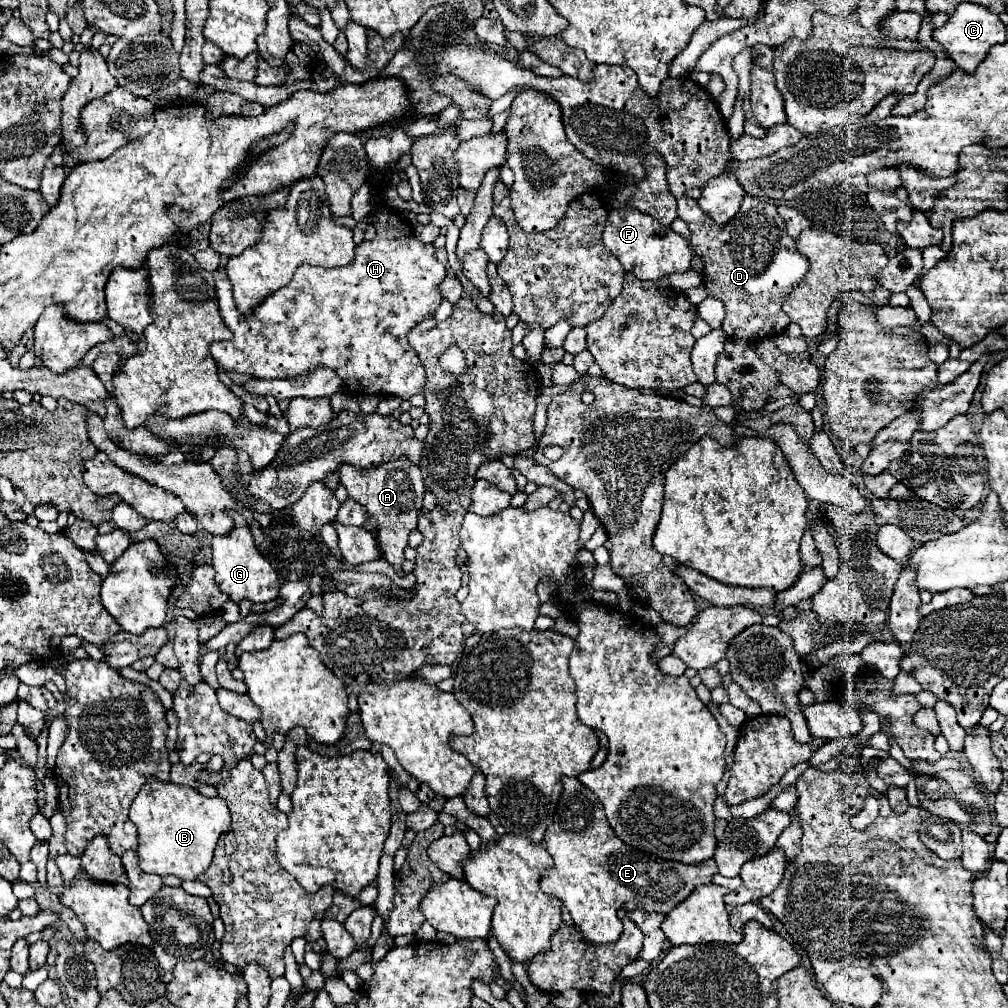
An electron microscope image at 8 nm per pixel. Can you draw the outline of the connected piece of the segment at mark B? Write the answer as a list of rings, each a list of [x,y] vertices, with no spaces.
[[[155,778],[149,780],[131,802],[129,818],[137,826],[141,870],[159,876],[173,874],[181,880],[197,880],[197,876],[209,868],[219,838],[229,832],[231,826],[229,808],[219,796],[207,798],[195,788],[173,782],[163,784]]]

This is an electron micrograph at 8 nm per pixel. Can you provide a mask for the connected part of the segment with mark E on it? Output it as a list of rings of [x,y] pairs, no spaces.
[[[563,778],[563,794],[555,812],[555,822],[545,832],[545,844],[547,852],[553,856],[555,866],[547,870],[541,878],[541,890],[559,898],[563,906],[569,910],[573,924],[581,930],[583,938],[589,944],[607,944],[615,942],[621,936],[623,924],[617,916],[619,910],[647,910],[647,912],[659,912],[669,914],[677,904],[681,904],[697,886],[709,884],[711,878],[717,874],[717,866],[713,860],[707,860],[703,864],[679,864],[669,860],[659,860],[651,854],[645,854],[625,842],[621,842],[613,828],[607,822],[607,816],[603,812],[603,804],[599,798],[585,788],[577,778]]]

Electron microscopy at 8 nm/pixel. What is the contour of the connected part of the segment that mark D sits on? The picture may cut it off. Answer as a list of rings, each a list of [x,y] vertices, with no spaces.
[[[681,196],[677,200],[677,214],[687,222],[693,234],[691,248],[705,260],[705,288],[725,306],[727,316],[721,326],[723,332],[729,338],[745,340],[763,340],[781,334],[791,322],[791,318],[781,310],[781,304],[809,272],[809,262],[797,250],[795,240],[787,234],[777,206],[769,200],[745,196],[735,218],[725,226],[717,226],[707,214],[703,214],[697,200]]]

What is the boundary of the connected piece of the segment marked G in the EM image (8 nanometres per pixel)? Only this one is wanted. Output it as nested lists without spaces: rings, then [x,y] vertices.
[[[227,512],[235,520],[235,528],[229,536],[213,536],[213,568],[215,568],[215,582],[219,588],[229,594],[229,598],[239,604],[241,600],[251,600],[253,604],[267,604],[279,598],[279,576],[275,568],[259,556],[259,550],[253,544],[253,534],[239,512]]]

